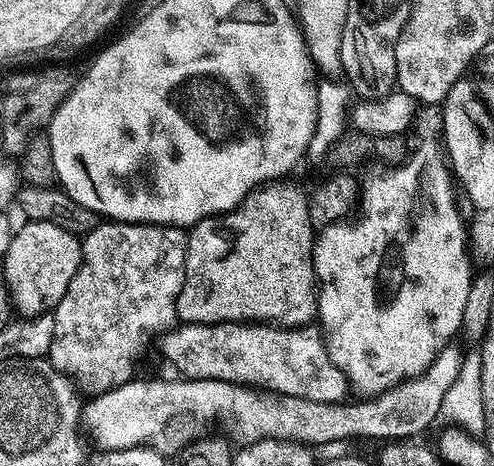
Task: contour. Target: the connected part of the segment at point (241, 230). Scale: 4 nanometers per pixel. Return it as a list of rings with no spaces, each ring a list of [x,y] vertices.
[[[276,180],[268,182],[252,190],[234,210],[228,210],[225,214],[217,214],[213,218],[202,218],[200,222],[190,227],[187,234],[187,255],[185,256],[185,280],[181,292],[177,296],[175,316],[180,323],[185,322],[261,322],[277,326],[306,326],[316,321],[319,313],[319,296],[317,293],[317,278],[315,282],[315,240],[316,227],[312,226],[307,211],[308,191],[302,190],[291,180]]]

